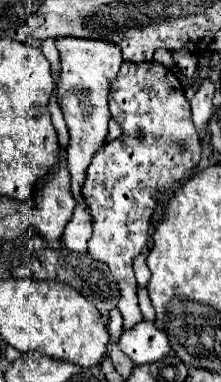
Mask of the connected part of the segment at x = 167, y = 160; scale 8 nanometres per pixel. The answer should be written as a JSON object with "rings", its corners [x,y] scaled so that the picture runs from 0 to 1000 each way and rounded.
{"rings":[[[561,162],[525,209],[498,225],[489,241],[489,272],[507,314],[525,314],[552,335],[552,356],[480,372],[452,398],[425,408],[425,419],[398,435],[398,461],[380,476],[380,529],[398,534],[407,565],[416,565],[416,623],[398,628],[398,665],[425,681],[480,686],[507,723],[525,728],[543,749],[543,791],[534,812],[561,832],[561,859],[597,859],[597,848],[624,848],[643,832],[624,806],[624,738],[606,728],[597,681],[670,644],[670,602],[679,602],[679,571],[706,545],[706,524],[742,497],[760,497],[787,476],[851,466],[887,429],[905,424],[905,361],[869,325],[869,293],[860,267],[842,262],[833,225],[796,204],[796,194],[760,178],[742,178],[715,162]]]}

